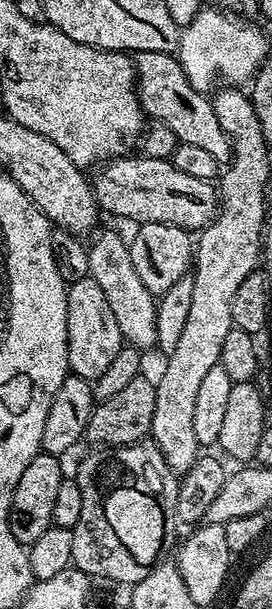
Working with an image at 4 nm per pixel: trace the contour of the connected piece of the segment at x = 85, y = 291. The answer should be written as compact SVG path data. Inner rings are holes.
M90 276L71 282L67 286L66 327L68 328L68 367L75 376L94 383L106 372L106 367L118 355L122 338L118 322L110 311L105 292Z

